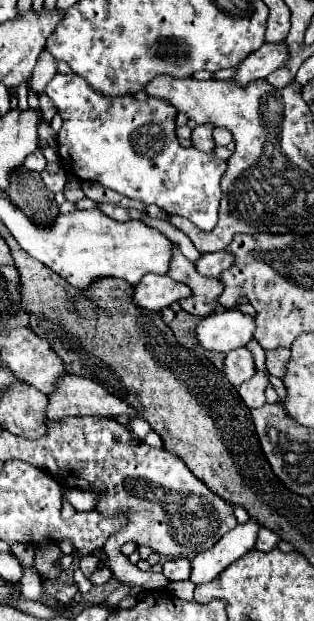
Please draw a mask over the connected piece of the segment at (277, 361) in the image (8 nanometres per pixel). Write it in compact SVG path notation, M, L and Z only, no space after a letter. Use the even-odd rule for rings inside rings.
M278 347L278 349L266 351L266 367L278 379L280 379L280 375L284 375L286 361L288 361L288 349L286 347Z

